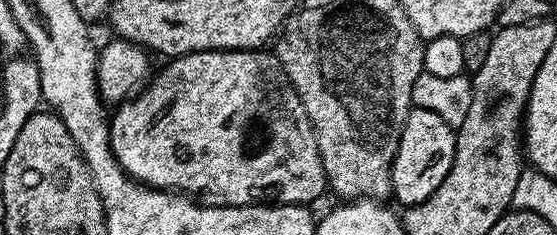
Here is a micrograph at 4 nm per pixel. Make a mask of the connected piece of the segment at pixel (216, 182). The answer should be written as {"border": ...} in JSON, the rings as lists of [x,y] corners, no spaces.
{"border":[[[266,50],[252,52],[193,52],[187,56],[173,57],[162,69],[153,73],[152,79],[137,94],[121,101],[118,108],[109,117],[110,149],[116,162],[126,171],[131,180],[139,184],[149,184],[151,188],[163,190],[181,190],[186,194],[207,192],[210,196],[219,196],[223,205],[227,204],[260,204],[277,202],[279,204],[313,205],[313,200],[323,191],[327,191],[326,171],[316,146],[314,131],[310,125],[308,114],[296,94],[296,90],[286,77],[286,71],[277,55]]]}

